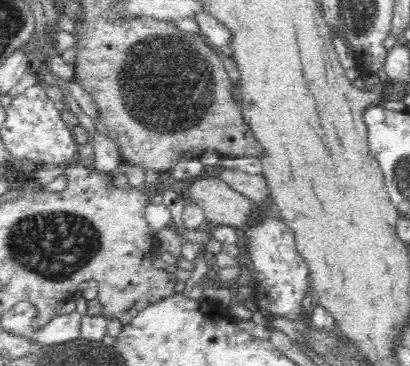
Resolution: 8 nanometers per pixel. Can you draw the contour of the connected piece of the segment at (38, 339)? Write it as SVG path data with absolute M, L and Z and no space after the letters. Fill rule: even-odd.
M76 311L56 315L50 324L46 324L46 328L42 328L40 332L26 332L24 338L39 347L60 345L76 340L81 337L81 318L82 315Z

